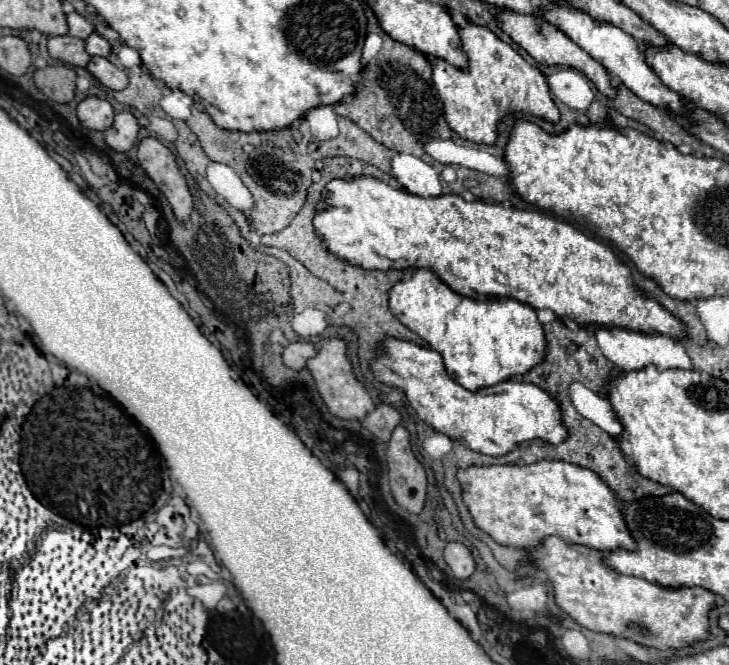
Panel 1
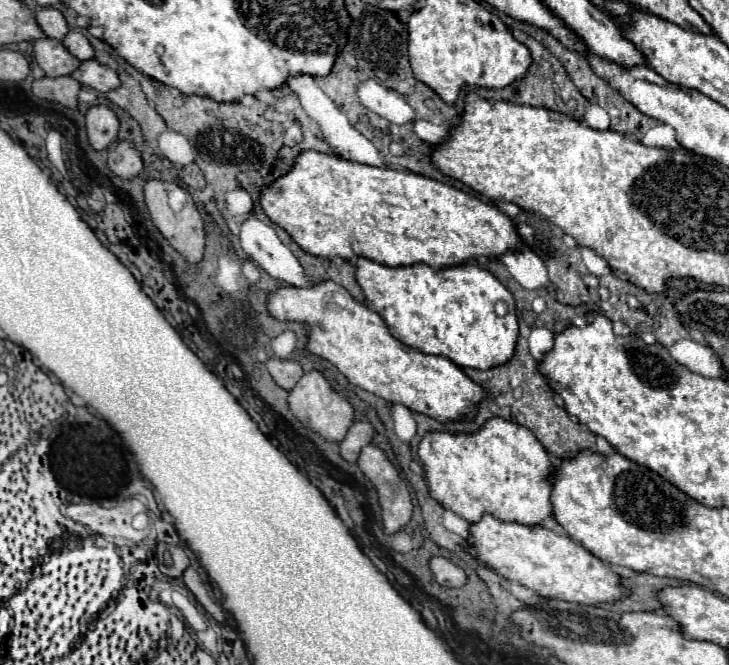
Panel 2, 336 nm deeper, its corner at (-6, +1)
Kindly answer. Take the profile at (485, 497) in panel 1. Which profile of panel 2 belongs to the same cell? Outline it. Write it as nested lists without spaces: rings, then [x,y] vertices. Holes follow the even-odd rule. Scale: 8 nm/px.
[[[494,417],[486,421],[486,425],[474,435],[426,433],[418,447],[418,455],[424,463],[430,495],[470,523],[478,523],[484,515],[494,515],[502,521],[516,521],[522,525],[542,525],[544,519],[552,517],[554,513],[550,503],[550,493],[554,483],[550,477],[554,475],[556,465],[550,459],[544,445],[536,439],[536,435],[522,425]]]

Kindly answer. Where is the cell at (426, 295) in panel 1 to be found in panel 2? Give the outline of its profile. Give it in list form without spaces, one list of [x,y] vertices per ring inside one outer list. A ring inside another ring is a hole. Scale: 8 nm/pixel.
[[[358,259],[356,261],[356,279],[360,283],[360,287],[364,289],[364,295],[366,295],[366,303],[370,309],[374,309],[386,323],[388,323],[388,329],[390,333],[402,341],[404,345],[416,349],[416,351],[422,351],[426,355],[442,355],[442,357],[448,357],[450,361],[454,361],[458,367],[470,367],[470,369],[488,369],[488,367],[498,367],[498,365],[504,365],[508,363],[508,359],[512,359],[514,351],[516,351],[516,339],[518,339],[518,317],[516,317],[516,303],[514,303],[514,297],[512,293],[484,267],[480,267],[478,263],[466,263],[464,267],[448,267],[444,271],[434,271],[432,267],[428,267],[426,263],[416,263],[412,267],[386,267],[386,265],[380,265],[380,263],[374,263],[370,259]],[[502,301],[506,305],[506,315],[504,317],[498,317],[496,315],[496,303]]]

